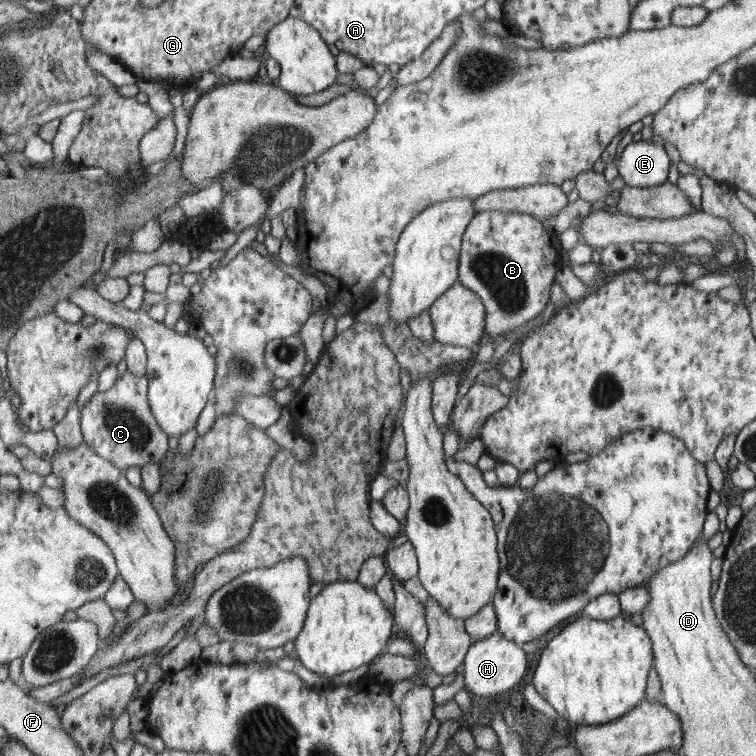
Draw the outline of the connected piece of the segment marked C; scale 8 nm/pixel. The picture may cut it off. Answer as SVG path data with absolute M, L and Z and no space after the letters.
M126 371L110 389L96 392L80 411L81 433L86 444L119 469L158 463L168 450L168 434L162 432L150 410L149 384L146 374L134 376Z

